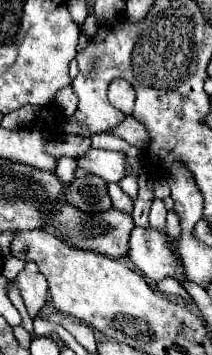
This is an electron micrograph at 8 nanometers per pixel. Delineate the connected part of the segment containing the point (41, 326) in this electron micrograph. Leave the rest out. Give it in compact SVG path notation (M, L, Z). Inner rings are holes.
M36 317L34 319L34 333L36 335L46 335L46 337L50 337L52 333L54 333L54 323L50 323L50 321L46 321L46 319L42 319L42 317Z

